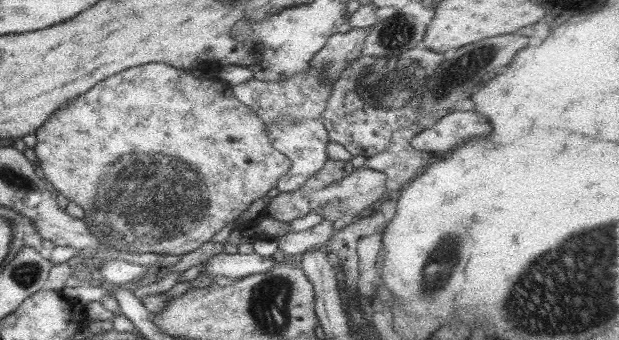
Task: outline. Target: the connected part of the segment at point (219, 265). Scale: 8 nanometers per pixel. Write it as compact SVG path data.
M254 251L250 254L226 254L218 252L210 256L203 264L200 271L206 273L210 278L214 276L226 276L226 278L244 278L252 274L262 274L274 266L274 262L279 258L278 255L267 257L260 256Z

